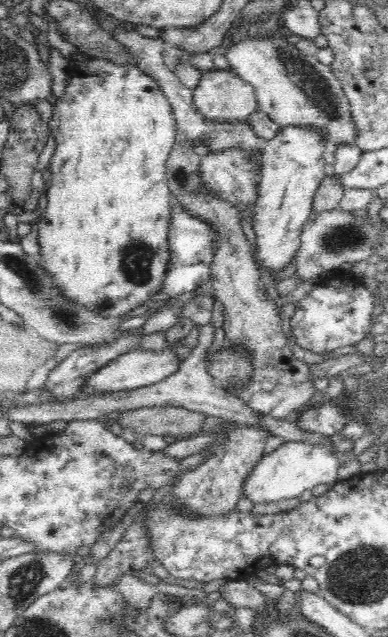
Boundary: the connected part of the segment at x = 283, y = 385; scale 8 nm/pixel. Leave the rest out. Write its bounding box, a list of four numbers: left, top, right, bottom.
[165,140,317,418]

